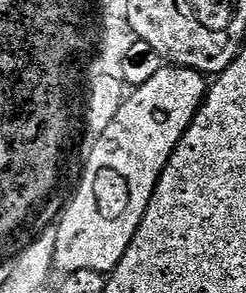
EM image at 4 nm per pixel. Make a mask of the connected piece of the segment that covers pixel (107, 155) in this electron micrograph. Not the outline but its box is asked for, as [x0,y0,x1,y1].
[54,67,207,275]

